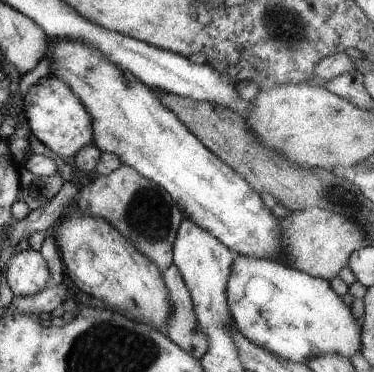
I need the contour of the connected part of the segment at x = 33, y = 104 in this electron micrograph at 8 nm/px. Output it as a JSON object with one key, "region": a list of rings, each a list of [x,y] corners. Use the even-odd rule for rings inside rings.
{"region":[[[57,76],[41,78],[27,91],[23,100],[23,113],[31,135],[35,135],[61,159],[72,162],[82,147],[93,144],[91,116],[71,88]]]}

